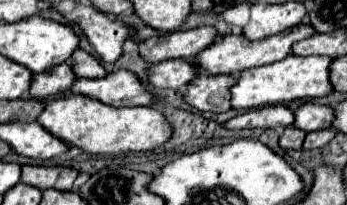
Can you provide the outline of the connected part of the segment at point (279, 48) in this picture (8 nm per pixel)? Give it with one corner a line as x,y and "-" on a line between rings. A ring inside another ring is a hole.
300,23
294,29
286,29
282,33
276,33
274,37
266,37
266,39
260,39
260,41
250,41
244,35
224,35
220,39
216,39
210,47
206,47
202,53
198,53
194,63
200,69
206,69
212,75
220,75
220,73
238,75
238,73
242,73
244,69
250,69
250,67
260,67
260,65
268,65
268,63
274,63
274,61
282,61
284,57
288,57
292,53
294,43
298,43
306,37
312,37
312,35
316,35
316,29
310,23
306,23
306,25

